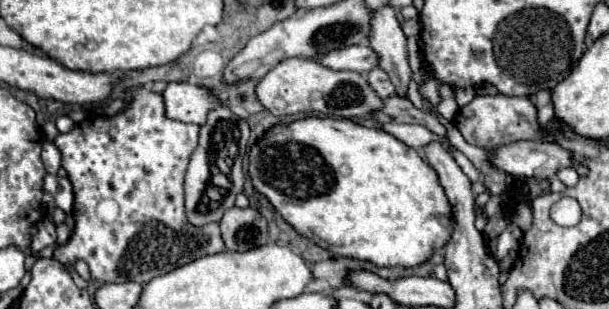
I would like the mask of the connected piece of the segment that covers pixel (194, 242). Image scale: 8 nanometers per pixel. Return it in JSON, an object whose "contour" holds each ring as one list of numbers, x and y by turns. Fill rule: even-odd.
{"contour":[[137,88,133,90,133,98,131,102,127,102,125,110,119,112,117,116,111,116,111,118,89,118,89,120,83,120,79,122,71,132,67,134,59,134,53,142,55,146,61,150,61,164,63,168,67,170,69,174,69,180,73,184,73,192,75,192,75,206,73,206,73,218,75,218,75,228,73,228,73,236,65,242,65,244,57,244,55,246,55,252,53,252,53,258,57,262,61,262,61,266,67,270,71,266,75,266,77,260,85,260,89,264,89,270,91,270,91,276,95,280,101,280,101,282,137,282,137,284,145,284,149,282,151,278,155,276,161,276,161,274,167,274,187,262,193,262,201,256,207,256,207,254,217,254,225,248,223,240,221,240,221,232,219,232,219,224,207,224,203,228,195,228,187,222,185,218,185,208,183,208,183,176,185,176,185,170,187,170,187,164,189,164,189,156,195,152,197,148,197,136,199,136,199,126,197,124,185,124,185,122,175,122,175,120,169,120,165,118,163,114,163,98,161,94,155,94,147,88]]}

